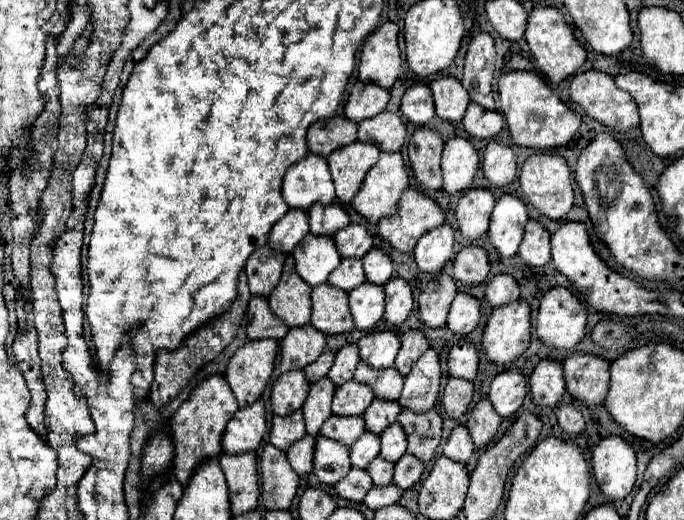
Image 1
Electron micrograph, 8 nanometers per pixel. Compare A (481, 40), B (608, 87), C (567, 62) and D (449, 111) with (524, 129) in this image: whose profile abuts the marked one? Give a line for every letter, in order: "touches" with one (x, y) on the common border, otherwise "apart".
A: touches (496, 93)
B: touches (574, 107)
C: touches (545, 78)
D: apart

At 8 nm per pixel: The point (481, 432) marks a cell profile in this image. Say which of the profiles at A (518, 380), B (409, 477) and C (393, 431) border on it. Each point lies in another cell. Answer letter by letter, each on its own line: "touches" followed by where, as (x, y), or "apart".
A: touches (493, 407)
B: apart
C: apart

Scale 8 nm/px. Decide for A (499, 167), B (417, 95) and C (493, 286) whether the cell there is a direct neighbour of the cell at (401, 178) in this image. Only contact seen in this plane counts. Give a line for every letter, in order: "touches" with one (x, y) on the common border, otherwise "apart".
A: apart
B: apart
C: apart

